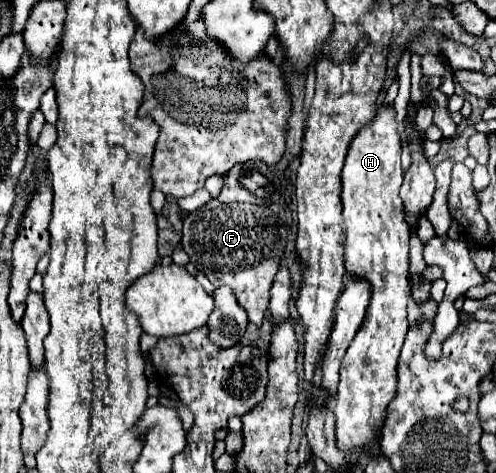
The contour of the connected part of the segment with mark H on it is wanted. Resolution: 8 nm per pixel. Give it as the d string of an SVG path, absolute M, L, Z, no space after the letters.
M380 106L370 124L360 128L352 138L348 148L344 168L342 168L342 218L346 224L346 270L348 276L364 278L372 284L372 300L364 318L360 332L354 336L350 348L340 366L340 384L334 404L336 414L336 438L338 448L348 452L354 446L368 448L372 454L378 454L376 432L384 424L386 406L396 394L396 360L404 344L408 322L406 322L406 304L408 304L408 236L410 228L406 224L404 202L400 200L402 186L402 168L400 168L402 142L398 134L396 110L394 106Z

